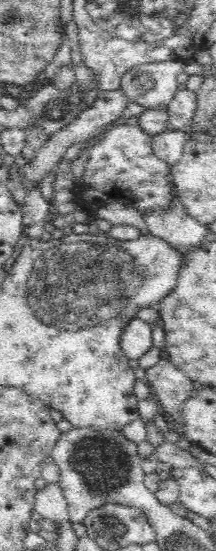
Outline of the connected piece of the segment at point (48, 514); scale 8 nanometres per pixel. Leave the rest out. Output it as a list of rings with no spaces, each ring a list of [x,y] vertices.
[[[48,483],[43,490],[37,492],[34,513],[36,517],[54,523],[69,520],[69,507],[59,483]]]

